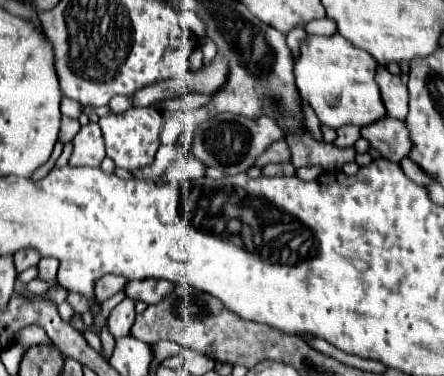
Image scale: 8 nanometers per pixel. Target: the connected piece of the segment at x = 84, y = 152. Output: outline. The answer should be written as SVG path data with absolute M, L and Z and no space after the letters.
M98 124L82 126L74 136L74 152L70 158L70 166L92 166L98 168L104 160L104 140Z

